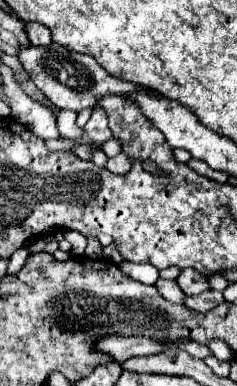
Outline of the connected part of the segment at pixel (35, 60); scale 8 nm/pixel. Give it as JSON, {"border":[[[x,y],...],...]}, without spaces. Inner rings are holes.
{"border":[[[53,43],[51,47],[35,47],[33,49],[25,49],[25,53],[21,53],[19,61],[23,63],[23,67],[29,71],[33,83],[47,95],[47,99],[61,107],[61,109],[71,109],[71,111],[81,111],[81,109],[93,109],[97,107],[97,103],[107,97],[107,95],[129,95],[135,91],[141,93],[153,93],[147,87],[141,87],[137,83],[131,81],[123,81],[117,79],[113,75],[109,75],[93,57],[89,55],[81,55],[81,53],[73,53],[57,43]]]}

